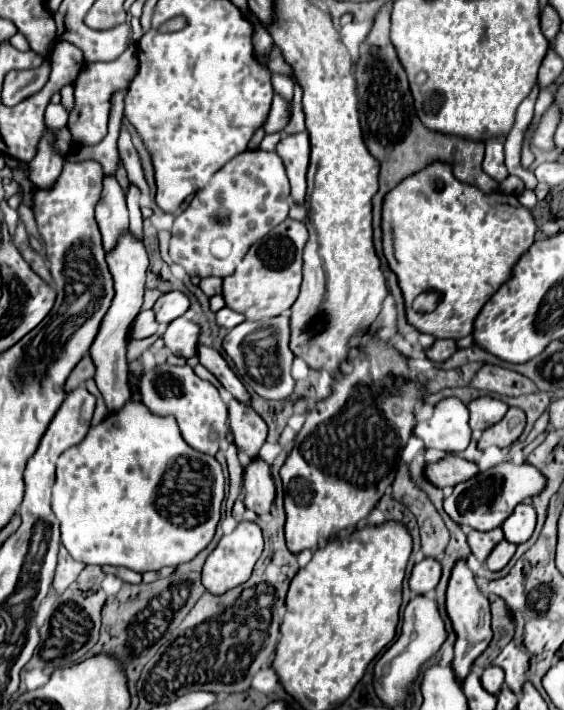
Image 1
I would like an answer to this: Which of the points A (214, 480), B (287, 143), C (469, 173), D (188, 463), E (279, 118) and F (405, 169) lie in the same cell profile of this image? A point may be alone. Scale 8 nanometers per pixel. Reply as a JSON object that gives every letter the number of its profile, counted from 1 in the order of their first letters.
{"A":1,"B":2,"C":3,"D":1,"E":4,"F":3}

